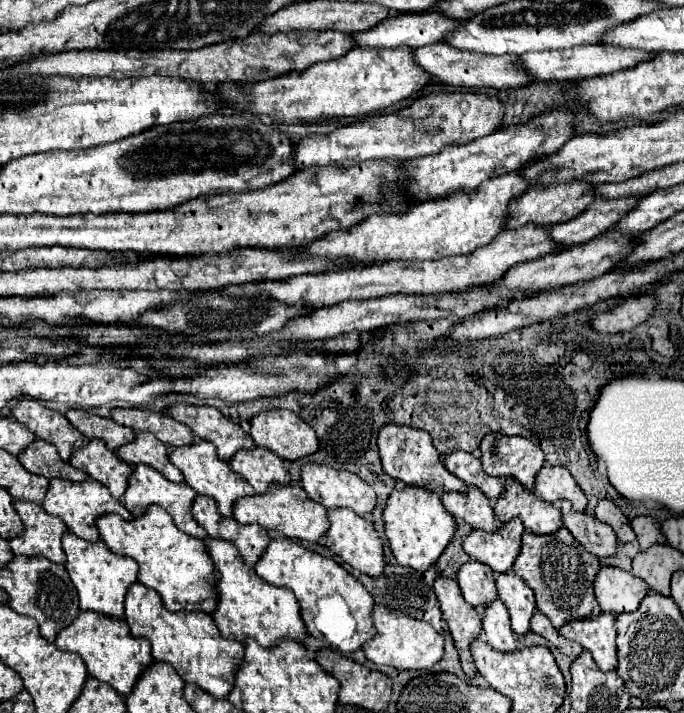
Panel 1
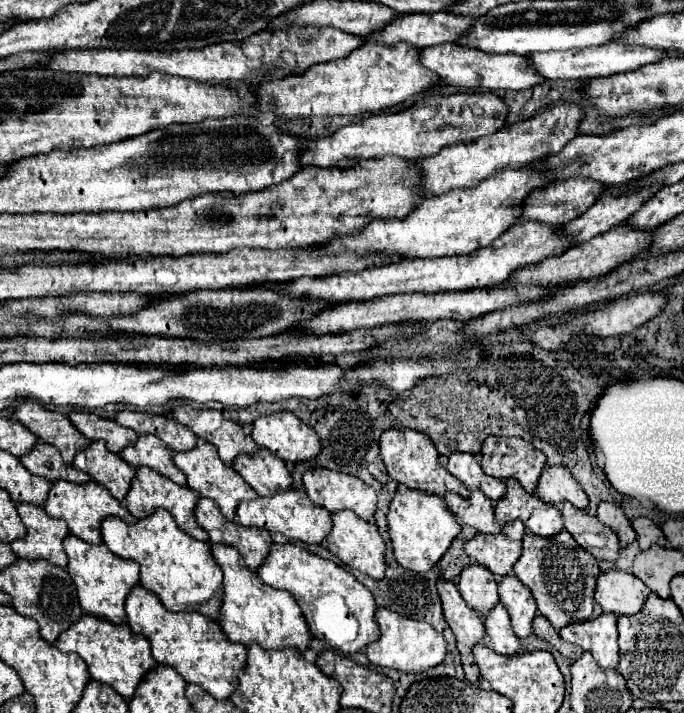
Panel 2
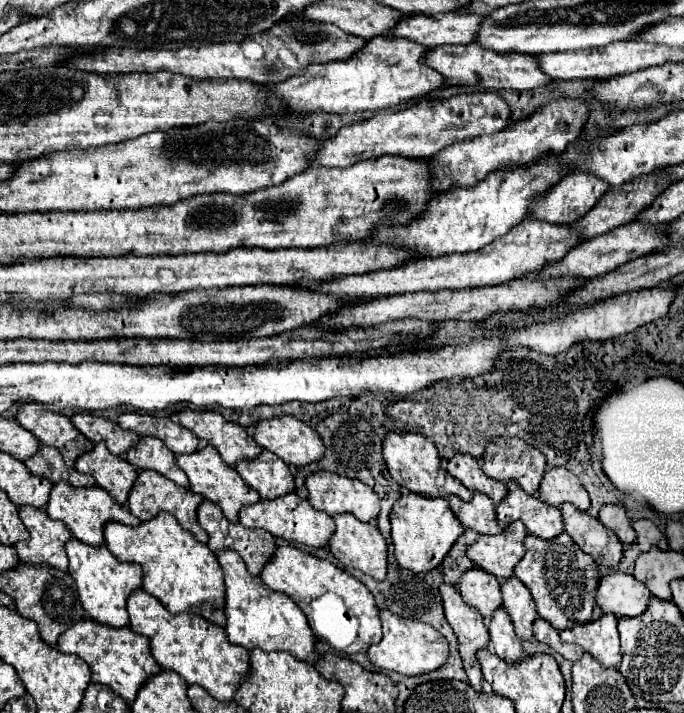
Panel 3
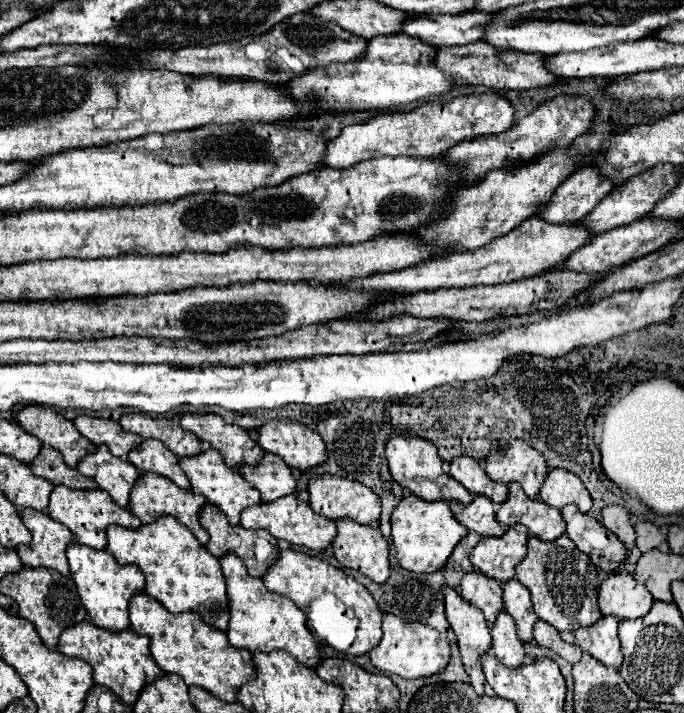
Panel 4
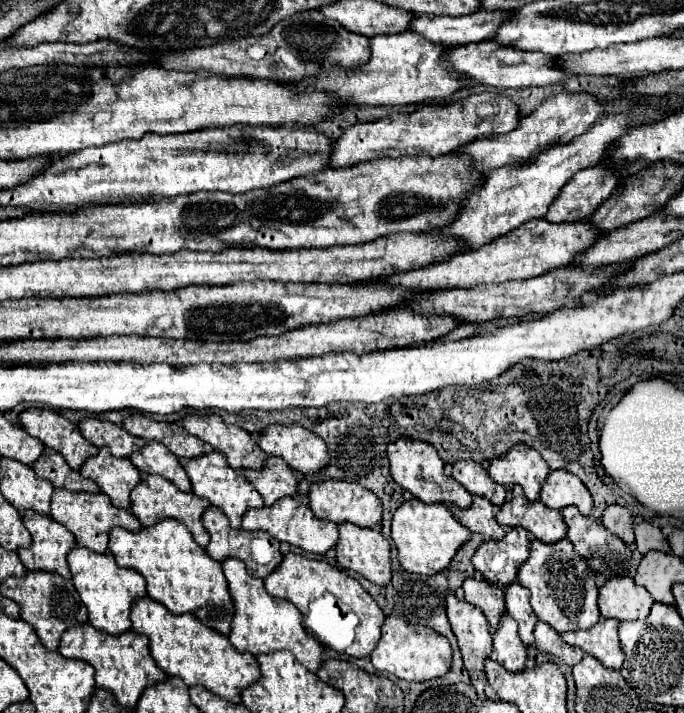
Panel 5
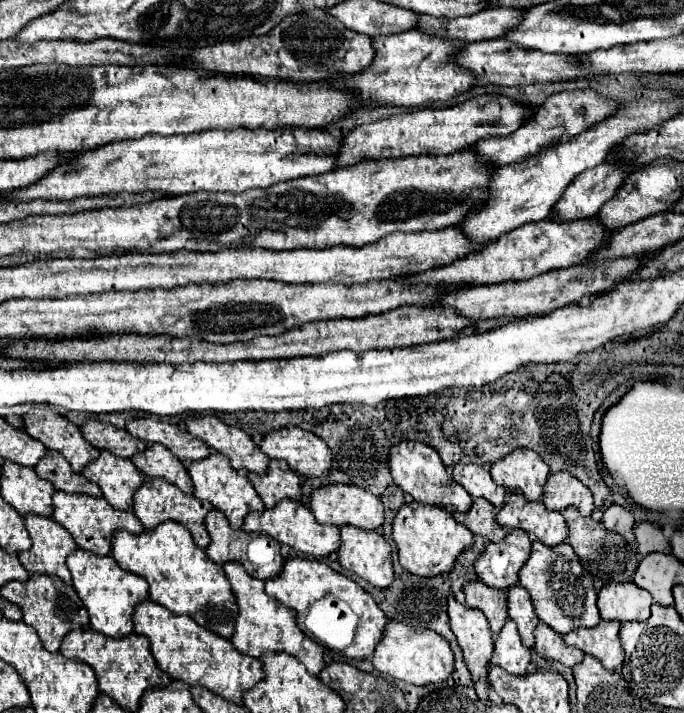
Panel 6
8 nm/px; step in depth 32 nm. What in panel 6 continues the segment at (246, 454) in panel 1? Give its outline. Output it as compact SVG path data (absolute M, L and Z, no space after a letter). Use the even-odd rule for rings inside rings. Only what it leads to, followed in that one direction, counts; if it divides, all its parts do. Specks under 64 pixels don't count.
M270 460L268 472L248 472L248 480L260 494L266 508L274 508L282 498L300 498L300 478L282 460Z

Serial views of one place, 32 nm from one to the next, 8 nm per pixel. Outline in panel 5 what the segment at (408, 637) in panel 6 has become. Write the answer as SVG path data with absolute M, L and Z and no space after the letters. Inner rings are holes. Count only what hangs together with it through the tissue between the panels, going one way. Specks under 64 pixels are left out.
M386 616L384 626L382 626L382 638L378 646L374 648L374 652L370 654L370 658L378 672L394 674L410 682L420 682L420 680L444 676L448 672L450 662L452 662L452 648L446 636L440 636L436 630L428 626L406 624L404 620L396 616Z

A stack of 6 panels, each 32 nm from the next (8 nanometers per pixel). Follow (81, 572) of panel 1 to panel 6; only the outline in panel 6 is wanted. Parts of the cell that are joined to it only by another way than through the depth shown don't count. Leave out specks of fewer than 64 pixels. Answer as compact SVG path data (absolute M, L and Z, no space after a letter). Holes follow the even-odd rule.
M76 548L68 556L68 568L72 574L72 584L88 610L90 626L112 638L122 638L122 636L130 634L134 606L148 598L146 580L142 580L142 576L124 572L112 556L98 556L94 552L86 552L82 548Z

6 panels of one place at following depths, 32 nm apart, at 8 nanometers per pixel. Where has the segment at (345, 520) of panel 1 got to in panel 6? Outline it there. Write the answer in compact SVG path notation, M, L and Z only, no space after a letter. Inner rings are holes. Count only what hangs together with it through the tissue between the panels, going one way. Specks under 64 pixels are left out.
M346 524L340 528L340 536L338 562L344 570L358 574L378 588L392 584L392 548L378 530L362 530Z

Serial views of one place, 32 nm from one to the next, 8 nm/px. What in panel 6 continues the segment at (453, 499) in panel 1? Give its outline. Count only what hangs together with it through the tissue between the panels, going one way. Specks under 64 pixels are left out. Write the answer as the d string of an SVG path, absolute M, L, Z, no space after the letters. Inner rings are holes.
M474 500L468 512L452 510L452 514L456 522L466 526L472 534L482 534L492 542L500 542L506 536L506 530L496 522L494 506L490 506L488 500Z

